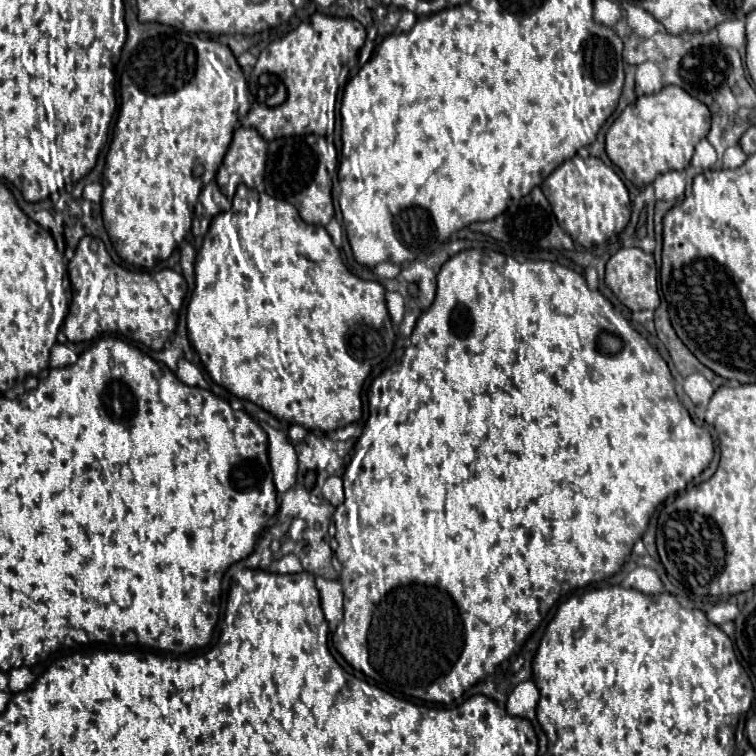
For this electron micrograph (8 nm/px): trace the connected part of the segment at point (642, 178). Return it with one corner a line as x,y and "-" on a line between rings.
665,86
659,94
639,96
611,124
605,136
605,152
623,176
637,188
651,184
665,170
685,170
693,148
711,128
709,108
697,98
685,94
679,86

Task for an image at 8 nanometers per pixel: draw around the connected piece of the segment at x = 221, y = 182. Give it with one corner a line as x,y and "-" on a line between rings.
239,126
233,134
233,142
225,154
215,182
227,198
233,198
239,184
259,188
263,184
263,172
267,160
265,140
255,128

